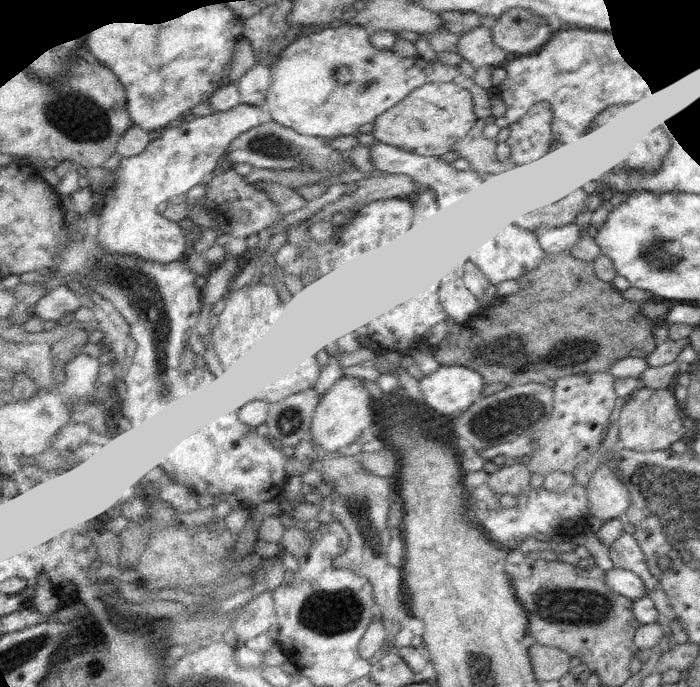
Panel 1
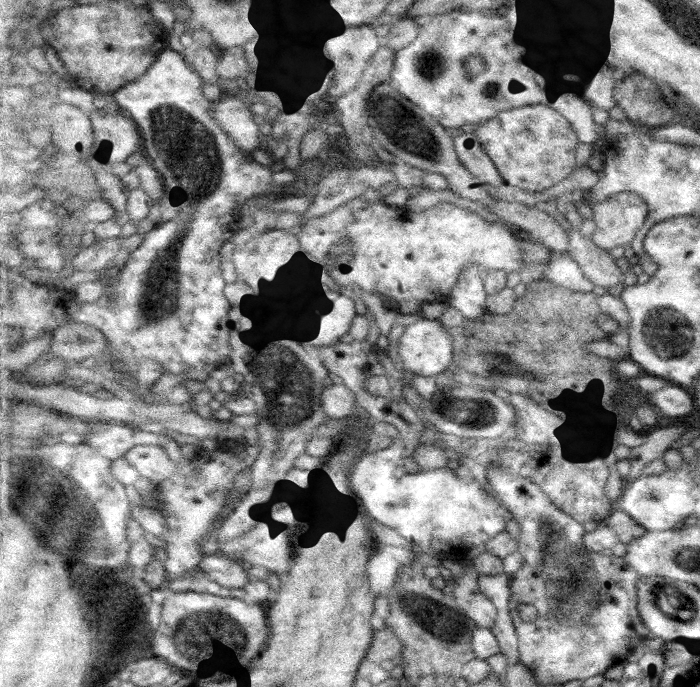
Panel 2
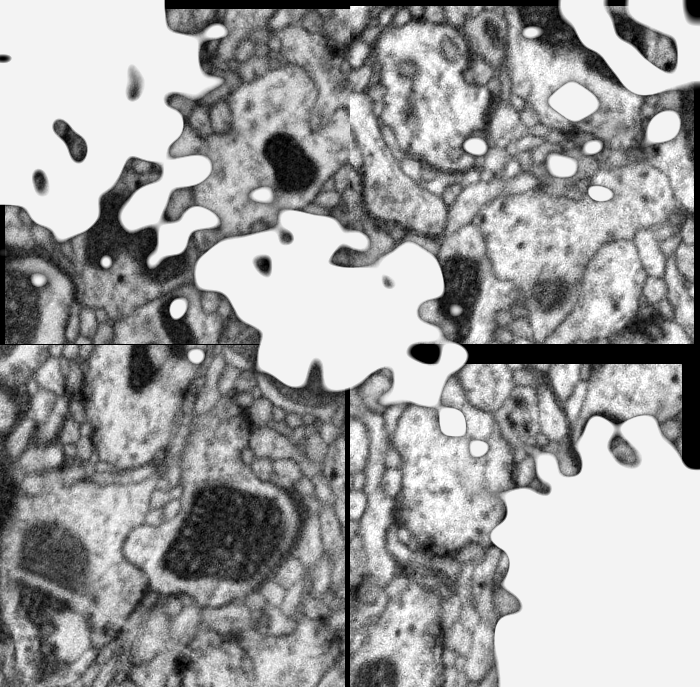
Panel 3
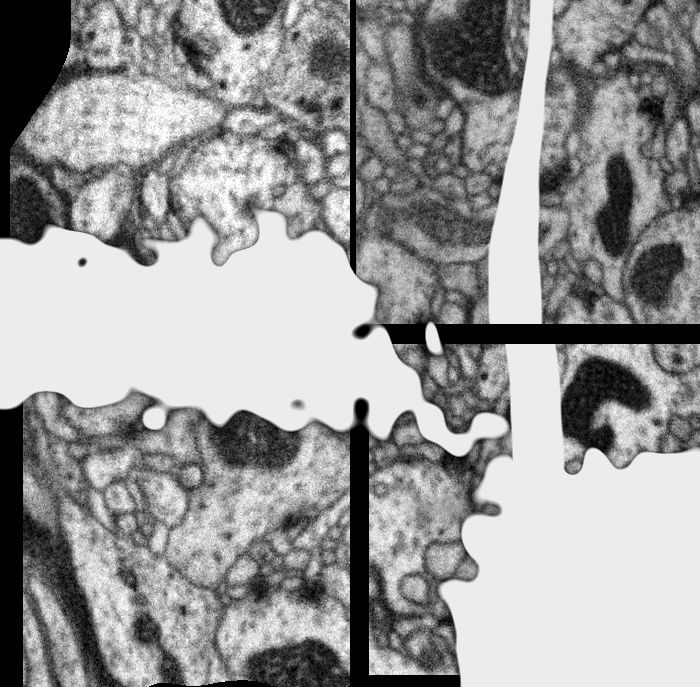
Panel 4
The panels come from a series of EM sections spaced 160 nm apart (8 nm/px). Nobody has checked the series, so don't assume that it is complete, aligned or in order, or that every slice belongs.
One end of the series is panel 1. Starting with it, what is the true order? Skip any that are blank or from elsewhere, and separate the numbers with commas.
1, 2, 3, 4

